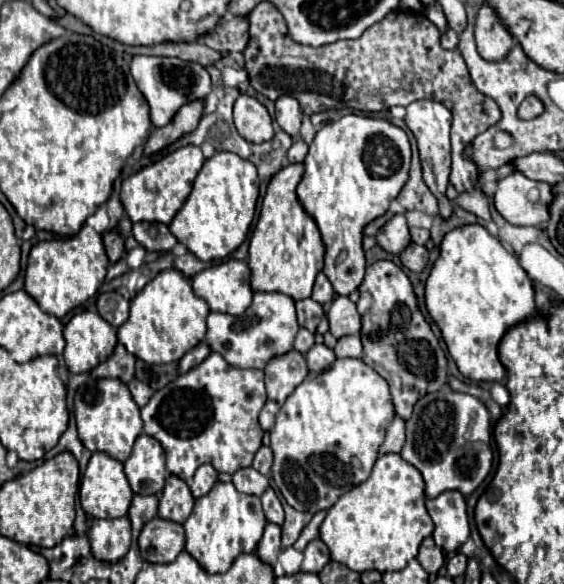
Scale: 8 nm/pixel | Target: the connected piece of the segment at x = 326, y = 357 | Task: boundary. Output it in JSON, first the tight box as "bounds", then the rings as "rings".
{"bounds":[305,344,335,372],"rings":[[[315,344],[315,346],[305,354],[305,358],[307,358],[309,370],[313,370],[313,372],[325,370],[325,368],[329,368],[329,366],[335,362],[333,350],[327,348],[325,344]]]}

